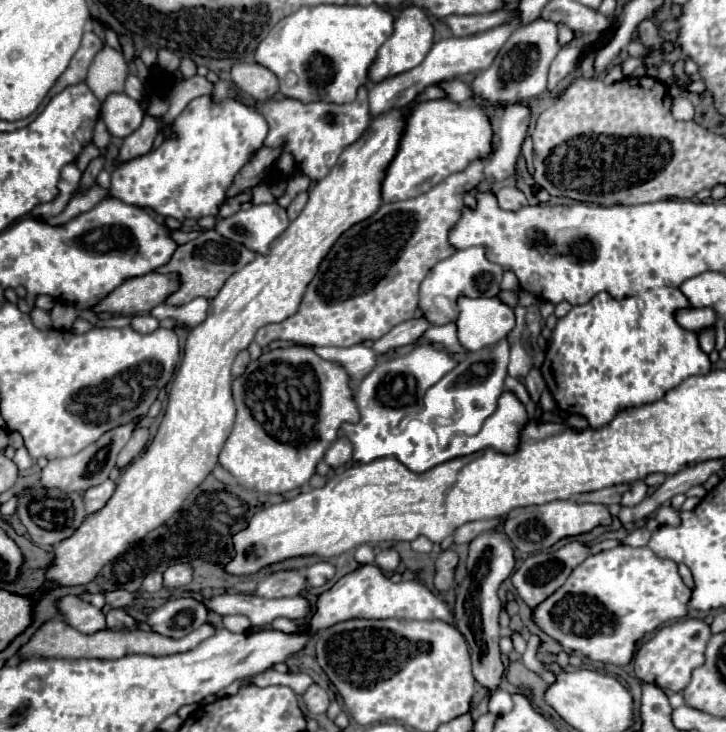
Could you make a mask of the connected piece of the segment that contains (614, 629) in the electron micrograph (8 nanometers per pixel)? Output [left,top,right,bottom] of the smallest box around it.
[533,544,691,666]

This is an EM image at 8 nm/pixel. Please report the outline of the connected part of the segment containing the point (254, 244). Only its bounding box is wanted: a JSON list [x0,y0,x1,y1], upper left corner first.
[215,202,289,254]

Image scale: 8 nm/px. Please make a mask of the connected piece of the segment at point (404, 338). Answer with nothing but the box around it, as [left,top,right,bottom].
[373,318,429,354]

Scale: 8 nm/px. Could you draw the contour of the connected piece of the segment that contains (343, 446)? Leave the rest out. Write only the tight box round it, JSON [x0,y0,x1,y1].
[325,438,353,468]

